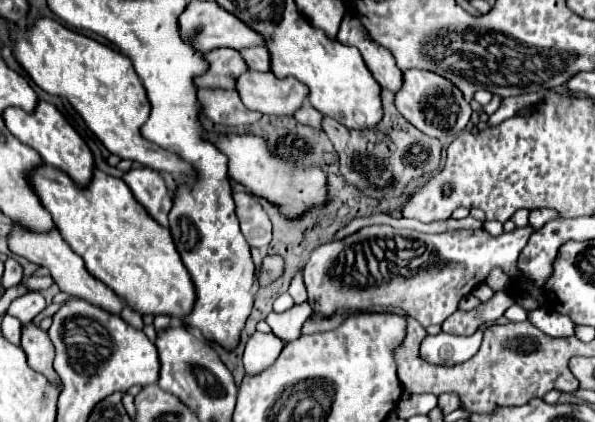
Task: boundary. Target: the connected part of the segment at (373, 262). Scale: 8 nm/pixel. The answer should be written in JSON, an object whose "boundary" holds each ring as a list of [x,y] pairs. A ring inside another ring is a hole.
{"boundary":[[[388,225],[364,227],[342,241],[330,241],[312,251],[304,267],[308,303],[312,305],[314,311],[320,311],[324,315],[332,315],[340,307],[348,307],[348,309],[366,309],[372,305],[402,307],[424,327],[442,325],[444,319],[458,309],[460,299],[470,295],[476,285],[484,283],[484,279],[494,267],[502,267],[510,275],[510,279],[516,277],[516,261],[520,249],[524,249],[530,235],[532,235],[530,227],[516,229],[512,233],[502,233],[498,237],[490,235],[486,229],[458,229],[458,231],[438,233],[438,235],[426,235],[412,229],[394,229]]]}

